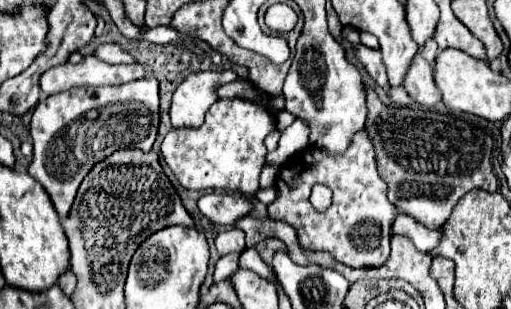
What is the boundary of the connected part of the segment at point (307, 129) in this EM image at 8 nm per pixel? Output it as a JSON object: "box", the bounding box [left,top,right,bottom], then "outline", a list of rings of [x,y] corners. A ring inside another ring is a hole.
{"box":[265,118,311,166],"outline":[[[297,118],[291,126],[287,126],[281,132],[281,140],[279,140],[279,148],[275,152],[269,152],[265,158],[267,166],[281,166],[285,164],[293,154],[301,152],[309,142],[309,134],[311,134],[311,126]]]}

